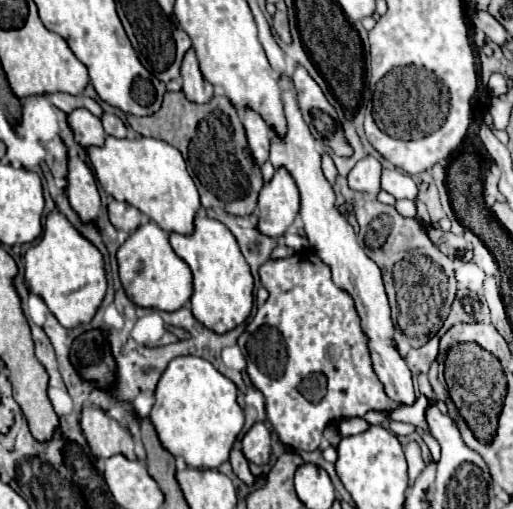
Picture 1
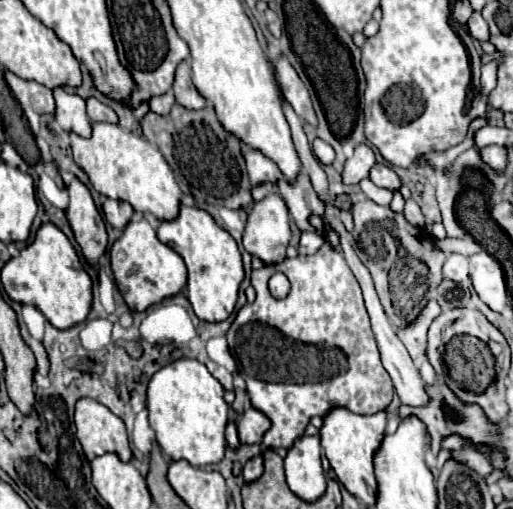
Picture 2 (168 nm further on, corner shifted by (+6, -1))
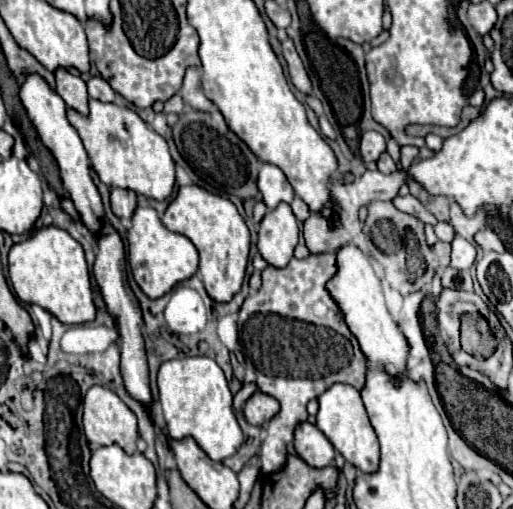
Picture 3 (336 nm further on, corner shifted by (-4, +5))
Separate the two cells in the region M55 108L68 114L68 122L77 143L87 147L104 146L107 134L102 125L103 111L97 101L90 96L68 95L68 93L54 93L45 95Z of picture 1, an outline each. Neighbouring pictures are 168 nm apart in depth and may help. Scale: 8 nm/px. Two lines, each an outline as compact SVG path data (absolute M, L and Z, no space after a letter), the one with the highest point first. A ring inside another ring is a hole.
M54 93L45 95L45 99L49 99L55 108L67 114L72 113L74 109L81 108L88 109L92 115L98 118L102 118L102 114L105 113L97 101L94 101L90 96L85 96L84 94L68 95L68 93Z
M74 109L68 114L68 122L77 143L87 147L104 146L107 134L104 131L101 118L92 115L88 109Z

